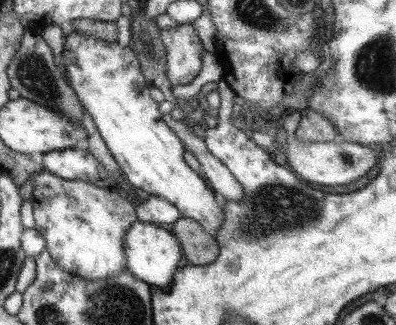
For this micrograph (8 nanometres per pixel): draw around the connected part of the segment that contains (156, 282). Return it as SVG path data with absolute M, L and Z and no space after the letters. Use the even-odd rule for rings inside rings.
M135 221L126 231L123 240L126 271L152 287L164 287L173 283L175 272L181 262L179 240L169 227Z

